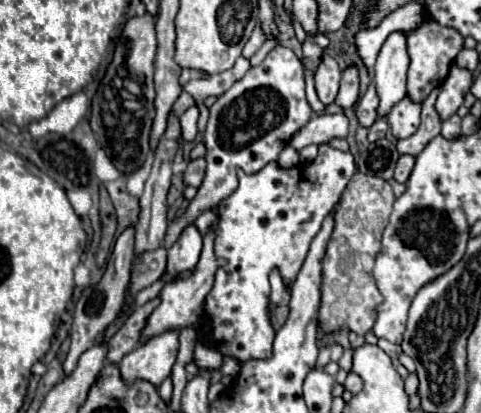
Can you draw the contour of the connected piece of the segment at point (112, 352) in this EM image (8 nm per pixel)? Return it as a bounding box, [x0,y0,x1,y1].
[107,300,159,364]

